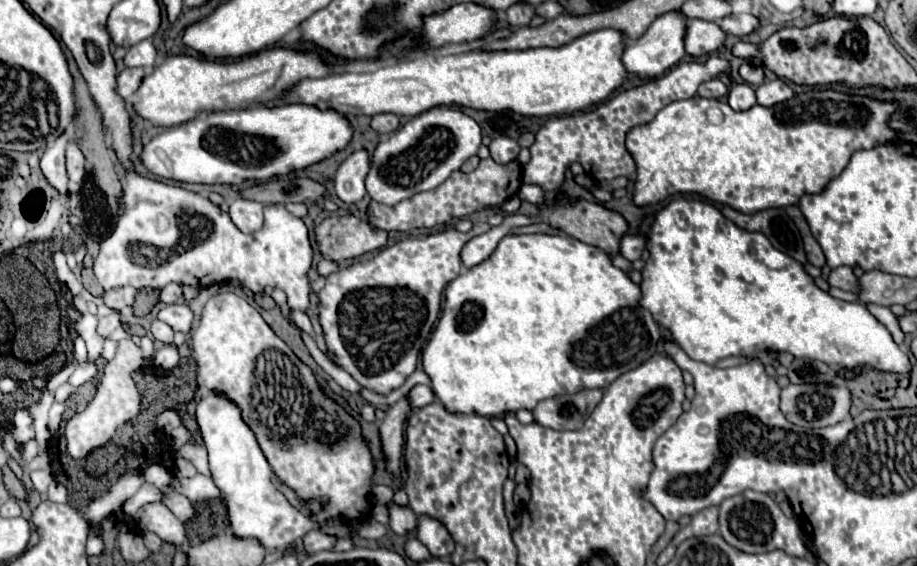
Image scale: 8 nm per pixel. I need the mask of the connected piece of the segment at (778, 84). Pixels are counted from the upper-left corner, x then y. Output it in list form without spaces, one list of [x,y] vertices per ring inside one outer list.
[[[780,78],[772,80],[772,82],[766,82],[762,86],[756,88],[756,98],[758,98],[758,104],[760,106],[774,106],[778,102],[784,102],[784,100],[790,100],[794,96],[794,90]]]

